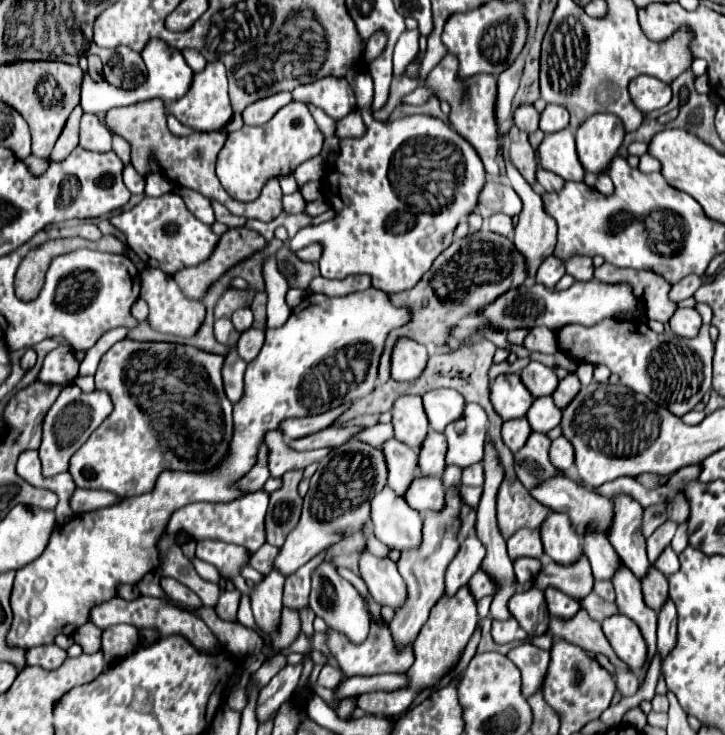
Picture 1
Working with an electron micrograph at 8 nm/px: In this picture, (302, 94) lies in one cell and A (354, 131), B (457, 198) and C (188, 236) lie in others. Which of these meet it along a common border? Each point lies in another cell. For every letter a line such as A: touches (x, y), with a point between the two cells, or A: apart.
A: touches (347, 114)
B: touches (352, 90)
C: apart

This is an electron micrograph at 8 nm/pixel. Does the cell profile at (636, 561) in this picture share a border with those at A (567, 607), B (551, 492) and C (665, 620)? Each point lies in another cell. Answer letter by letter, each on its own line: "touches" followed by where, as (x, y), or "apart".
A: apart
B: touches (611, 516)
C: apart

